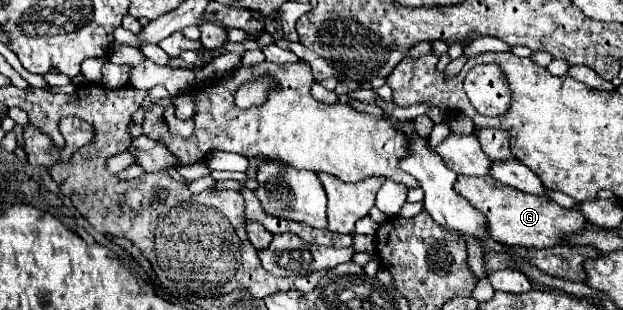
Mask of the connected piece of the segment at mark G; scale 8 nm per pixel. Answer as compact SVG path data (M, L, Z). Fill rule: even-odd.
M457 177L455 191L485 215L489 237L503 245L521 245L535 249L553 247L561 243L563 235L581 231L587 221L577 209L559 207L549 197L521 193L513 187L501 185L501 181L495 181L493 177Z

